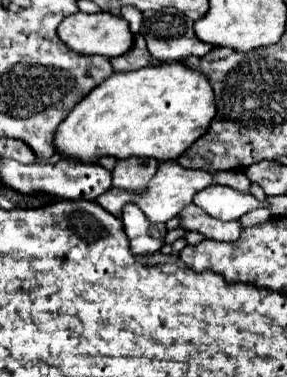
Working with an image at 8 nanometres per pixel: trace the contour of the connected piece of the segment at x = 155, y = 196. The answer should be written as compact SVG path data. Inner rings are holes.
M168 160L168 162L158 164L158 172L150 180L150 186L146 188L146 192L122 192L120 188L110 188L102 196L98 196L98 204L104 210L108 210L110 214L114 214L116 218L120 218L124 204L130 202L130 204L136 204L146 214L146 218L150 218L150 222L154 222L154 224L160 224L162 222L164 224L170 218L174 218L184 206L188 206L192 202L192 198L194 198L196 192L200 192L202 188L214 184L212 174L214 172L210 172L210 170L182 168L176 160Z

